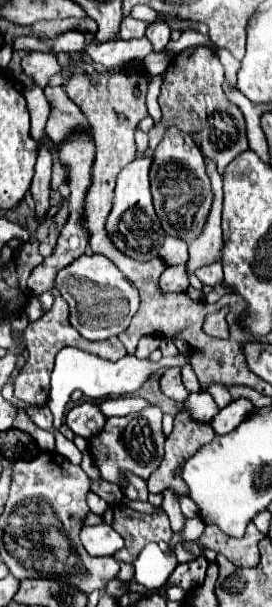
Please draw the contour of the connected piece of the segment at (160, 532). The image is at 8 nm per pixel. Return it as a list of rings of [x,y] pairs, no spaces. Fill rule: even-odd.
[[[118,504],[114,508],[114,522],[112,528],[124,538],[124,548],[114,554],[118,562],[132,564],[142,548],[148,542],[170,542],[172,530],[168,524],[168,516],[162,510],[156,510],[154,514],[140,514],[128,506]]]

